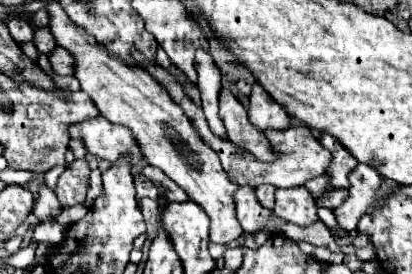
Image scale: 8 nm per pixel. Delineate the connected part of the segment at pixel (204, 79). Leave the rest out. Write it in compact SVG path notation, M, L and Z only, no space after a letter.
M199 49L195 55L195 69L199 75L197 87L201 93L203 113L205 113L205 119L209 123L209 129L215 135L221 135L221 139L227 139L225 127L223 127L219 113L217 113L219 111L219 93L221 93L221 73L219 73L213 57L203 49Z

